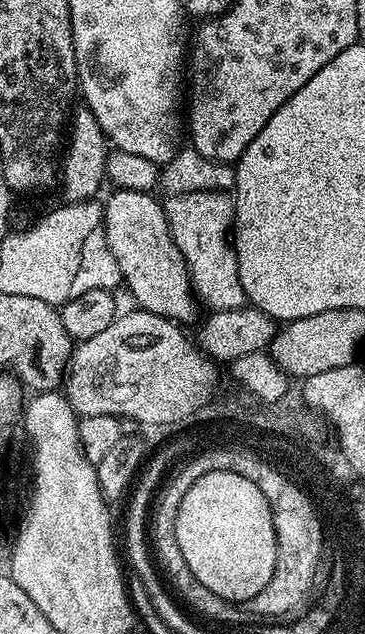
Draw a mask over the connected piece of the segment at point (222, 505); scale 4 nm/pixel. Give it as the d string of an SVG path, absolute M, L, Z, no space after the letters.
M217 469L196 480L180 502L175 535L195 581L222 600L245 604L272 580L277 561L273 509L257 485L239 473Z

